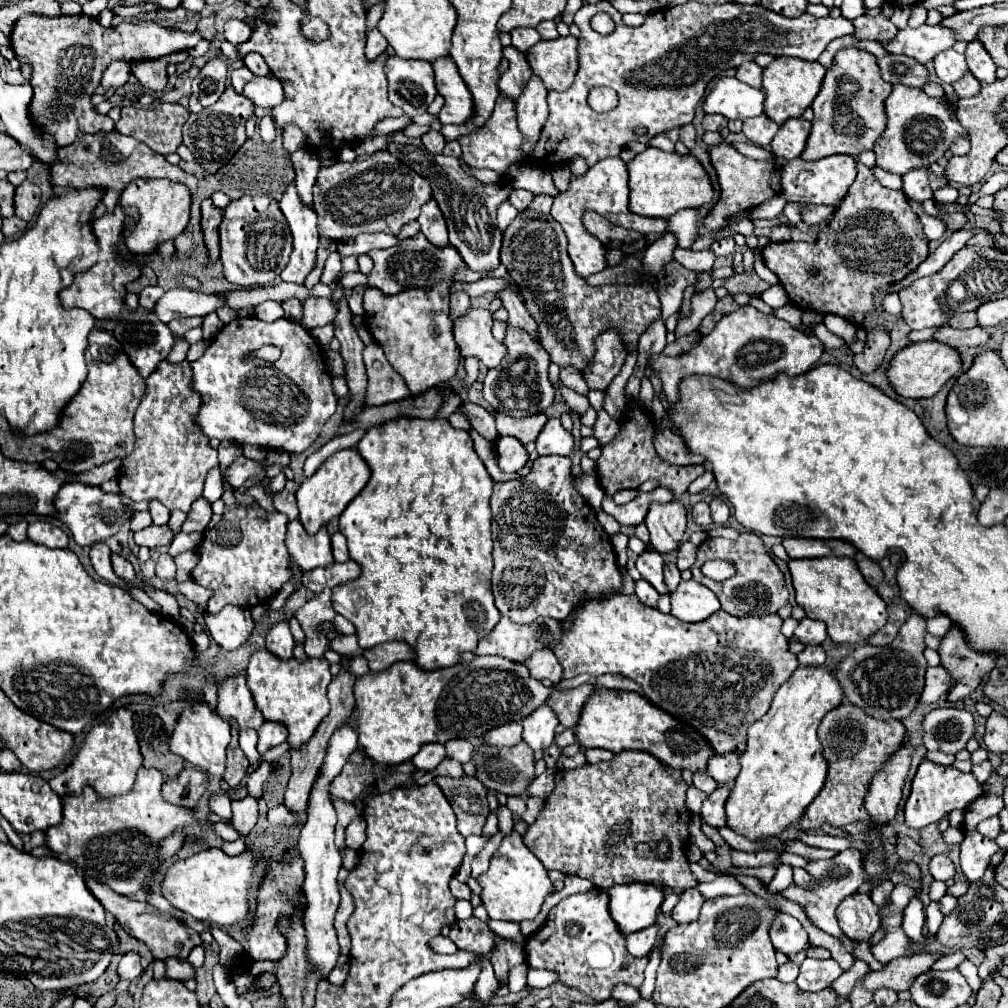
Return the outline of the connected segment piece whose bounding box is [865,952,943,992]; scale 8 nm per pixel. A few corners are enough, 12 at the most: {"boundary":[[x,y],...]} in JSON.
{"boundary":[[943,952],[891,960],[865,976],[867,990],[909,990]]}

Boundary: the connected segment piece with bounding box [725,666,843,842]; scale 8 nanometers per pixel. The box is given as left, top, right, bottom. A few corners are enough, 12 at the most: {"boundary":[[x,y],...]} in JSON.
{"boundary":[[801,666],[749,726],[727,828],[799,822],[823,788],[817,726],[843,702]]}

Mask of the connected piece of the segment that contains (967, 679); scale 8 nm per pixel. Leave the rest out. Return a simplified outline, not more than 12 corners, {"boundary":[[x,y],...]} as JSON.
{"boundary":[[959,628],[939,646],[949,702],[969,696],[993,670],[995,654],[975,654]]}

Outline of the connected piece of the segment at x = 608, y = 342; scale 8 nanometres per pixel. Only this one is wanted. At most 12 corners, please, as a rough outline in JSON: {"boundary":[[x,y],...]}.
{"boundary":[[617,330],[595,340],[595,358],[583,378],[589,388],[607,388],[627,352]]}

